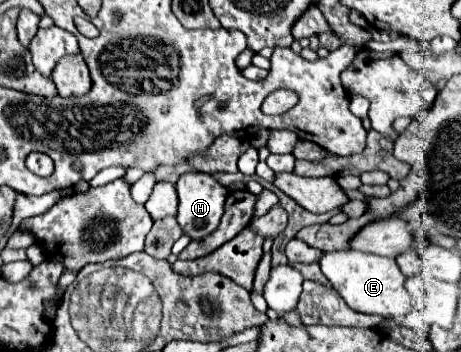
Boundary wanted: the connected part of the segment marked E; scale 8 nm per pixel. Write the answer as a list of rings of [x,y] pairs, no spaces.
[[[359,250],[325,252],[319,260],[319,268],[333,288],[341,294],[349,308],[361,314],[377,314],[383,318],[401,318],[411,310],[411,298],[403,286],[405,276],[401,274],[393,258],[383,258],[377,254],[365,254]]]

